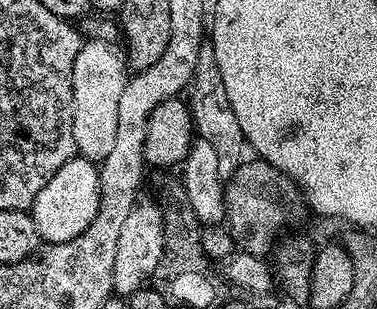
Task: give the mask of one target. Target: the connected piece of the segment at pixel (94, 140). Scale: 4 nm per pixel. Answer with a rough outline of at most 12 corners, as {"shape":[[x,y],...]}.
{"shape":[[84,40],[73,63],[73,139],[102,163],[129,76],[114,44]]}

